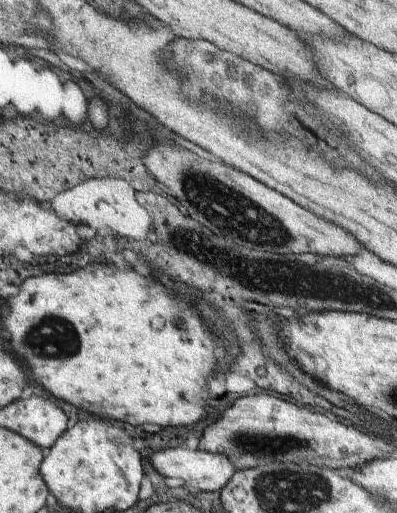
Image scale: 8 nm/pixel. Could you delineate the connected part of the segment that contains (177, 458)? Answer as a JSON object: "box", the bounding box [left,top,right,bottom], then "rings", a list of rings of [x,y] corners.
{"box":[149,444,236,492],"rings":[[[160,444],[150,455],[149,461],[158,474],[162,474],[167,481],[176,485],[178,492],[183,484],[186,484],[188,488],[196,488],[204,492],[220,490],[236,472],[235,466],[226,455],[209,453],[200,449],[190,450],[176,444],[166,444],[166,446]]]}

